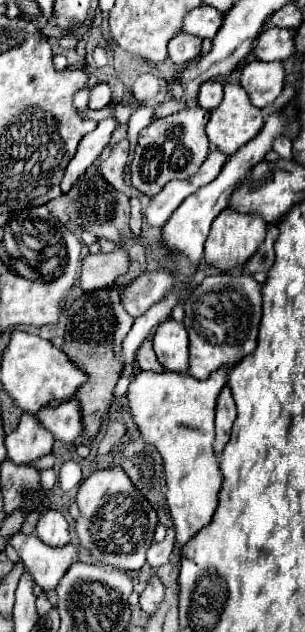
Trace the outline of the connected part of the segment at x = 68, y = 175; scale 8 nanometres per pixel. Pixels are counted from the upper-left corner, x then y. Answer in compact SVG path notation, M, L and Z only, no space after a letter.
M106 118L102 122L98 122L96 130L92 130L90 134L86 134L82 138L82 142L78 144L78 150L76 150L76 156L70 160L70 164L66 166L66 172L64 172L64 178L62 178L62 192L66 194L72 184L86 172L86 168L102 154L102 150L108 146L110 142L110 136L116 128L116 120L112 118Z

